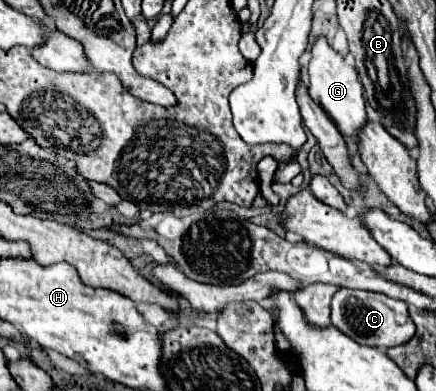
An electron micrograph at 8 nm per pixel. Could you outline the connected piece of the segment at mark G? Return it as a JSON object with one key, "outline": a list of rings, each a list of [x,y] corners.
{"outline":[[[318,36],[316,42],[312,44],[312,58],[308,64],[308,94],[314,102],[318,102],[328,116],[334,120],[336,128],[344,136],[356,138],[358,128],[366,122],[366,110],[364,110],[364,88],[358,80],[356,68],[344,64],[344,58],[328,44],[324,36]]]}

